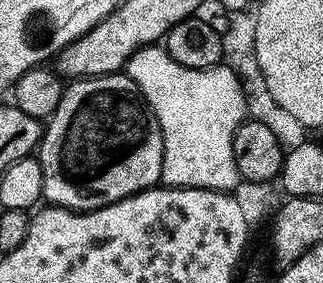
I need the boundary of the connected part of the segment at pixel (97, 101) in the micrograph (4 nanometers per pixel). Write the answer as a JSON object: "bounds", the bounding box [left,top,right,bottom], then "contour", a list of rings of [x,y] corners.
{"bounds":[36,74,162,212],"contour":[[[111,74],[109,76],[91,76],[84,80],[71,80],[63,87],[60,102],[56,106],[53,115],[48,118],[48,123],[45,125],[40,141],[40,147],[36,152],[36,159],[42,164],[42,173],[44,174],[42,194],[47,205],[55,208],[66,208],[69,212],[91,212],[97,208],[103,208],[106,204],[114,204],[117,200],[134,196],[137,192],[145,192],[147,188],[153,188],[159,183],[162,177],[161,127],[128,75]]]}

